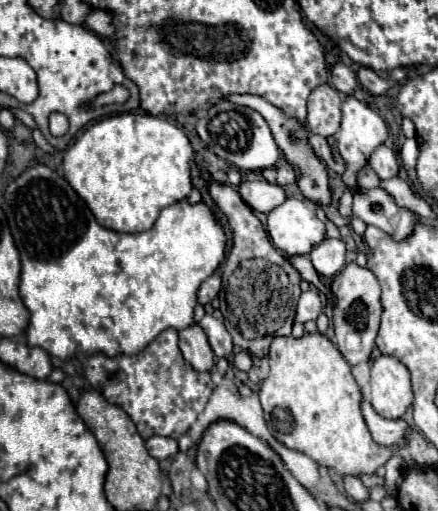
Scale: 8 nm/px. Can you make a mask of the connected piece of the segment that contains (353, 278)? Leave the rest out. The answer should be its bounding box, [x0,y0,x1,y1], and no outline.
[331,263,383,365]

